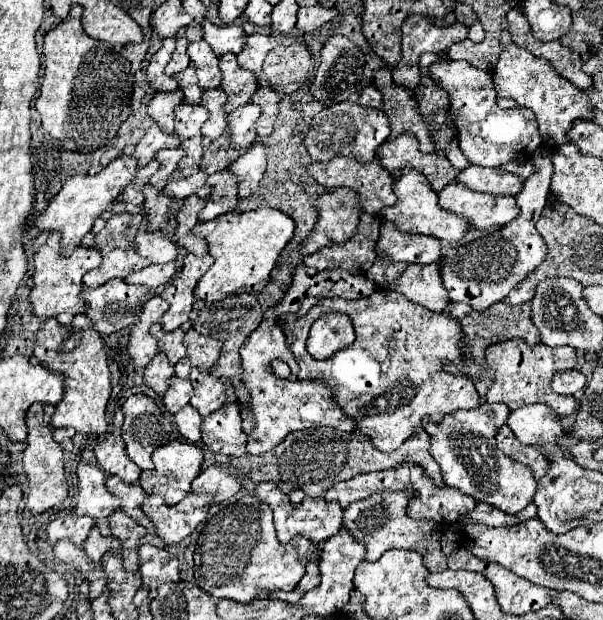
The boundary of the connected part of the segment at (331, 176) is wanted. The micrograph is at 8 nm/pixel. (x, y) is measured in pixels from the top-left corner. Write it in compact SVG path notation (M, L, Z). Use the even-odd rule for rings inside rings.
M334 157L332 161L326 161L326 163L312 163L308 173L312 173L312 177L324 187L350 187L350 189L354 189L360 195L360 205L364 205L366 213L376 215L376 213L380 213L380 209L396 205L396 195L392 191L394 177L390 175L388 169L384 169L380 165L378 157L372 163L358 163L354 157Z

